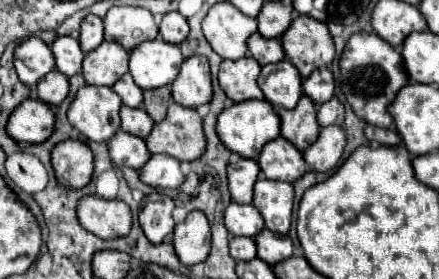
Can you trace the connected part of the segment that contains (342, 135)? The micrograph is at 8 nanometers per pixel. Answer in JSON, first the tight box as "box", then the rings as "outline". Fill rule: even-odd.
{"box":[304,126,346,172],"outline":[[[324,126],[318,140],[304,150],[304,158],[310,170],[328,172],[332,170],[346,146],[346,130],[342,126]]]}

